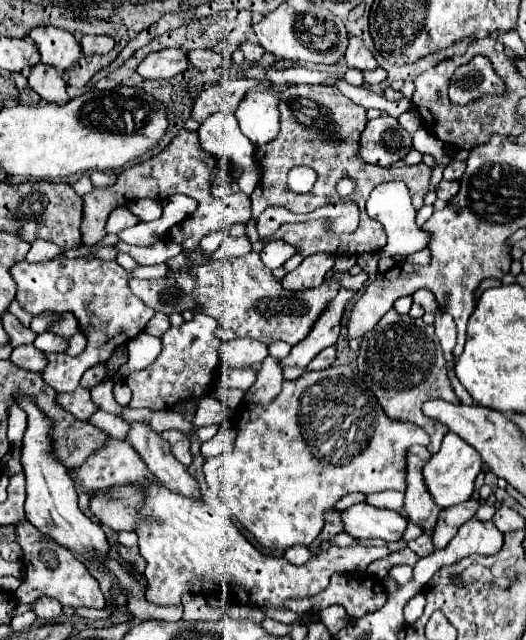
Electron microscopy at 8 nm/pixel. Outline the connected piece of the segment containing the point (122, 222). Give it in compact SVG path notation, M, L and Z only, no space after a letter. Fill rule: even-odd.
M118 207L111 212L107 220L106 232L107 234L118 234L125 228L134 226L138 222L138 218L127 208Z

